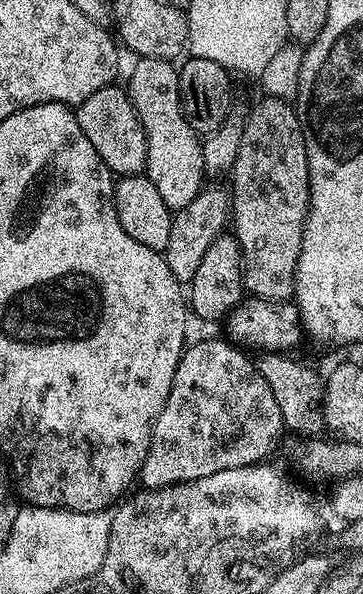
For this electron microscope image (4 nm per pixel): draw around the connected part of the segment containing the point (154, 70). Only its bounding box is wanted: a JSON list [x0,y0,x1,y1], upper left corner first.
[125,57,205,211]

